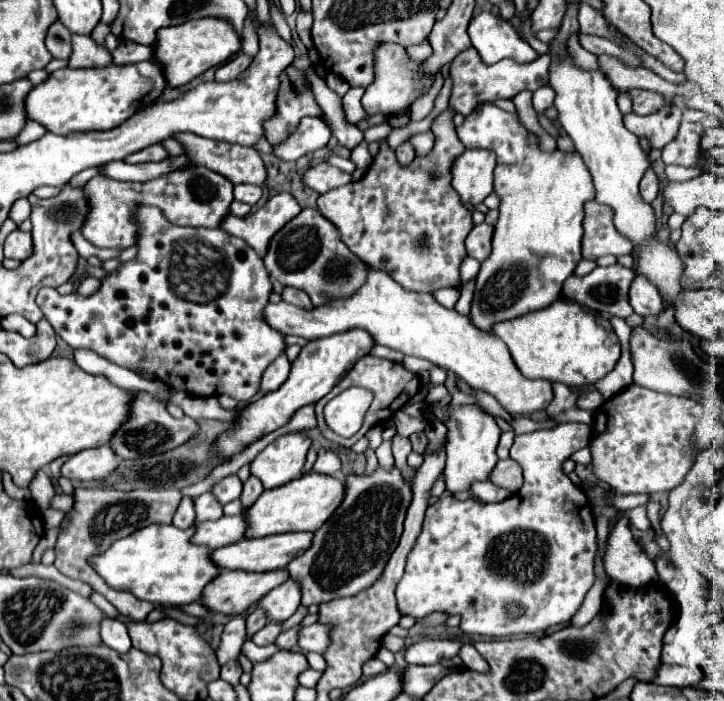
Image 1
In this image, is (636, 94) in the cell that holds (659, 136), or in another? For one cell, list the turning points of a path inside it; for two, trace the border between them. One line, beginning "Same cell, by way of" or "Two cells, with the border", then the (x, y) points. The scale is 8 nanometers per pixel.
Two cells, with the border (633, 112), (635, 115), (641, 115), (642, 117), (654, 115), (661, 108), (664, 108), (665, 102)

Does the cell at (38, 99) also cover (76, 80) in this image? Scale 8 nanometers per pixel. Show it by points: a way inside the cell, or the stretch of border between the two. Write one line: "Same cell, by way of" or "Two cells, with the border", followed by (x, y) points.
Same cell, by way of (57, 90)

